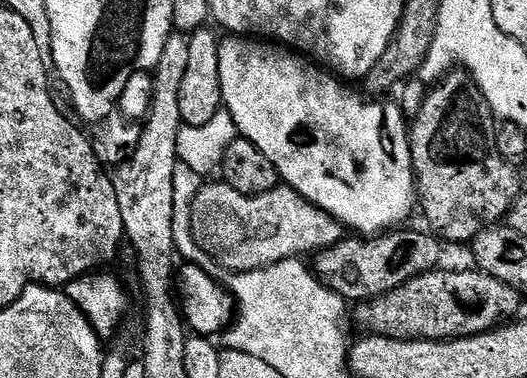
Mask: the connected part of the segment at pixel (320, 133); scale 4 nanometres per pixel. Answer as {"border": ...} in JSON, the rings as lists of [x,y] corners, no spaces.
{"border":[[[224,37],[220,39],[220,80],[222,81],[223,106],[232,114],[236,130],[243,138],[249,139],[278,169],[281,180],[293,187],[300,196],[308,199],[316,207],[321,207],[327,215],[345,228],[353,227],[353,232],[364,237],[375,237],[399,228],[400,223],[412,210],[418,207],[418,188],[416,186],[416,169],[412,166],[412,137],[409,120],[404,120],[404,111],[396,103],[375,103],[372,99],[363,99],[343,87],[345,84],[331,70],[309,61],[303,54],[268,41],[257,41],[252,37]]]}

